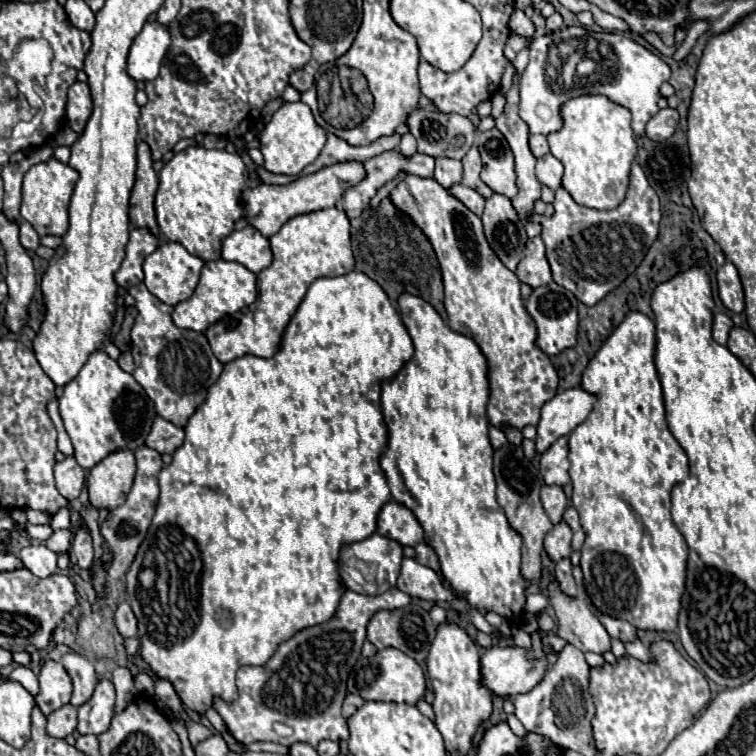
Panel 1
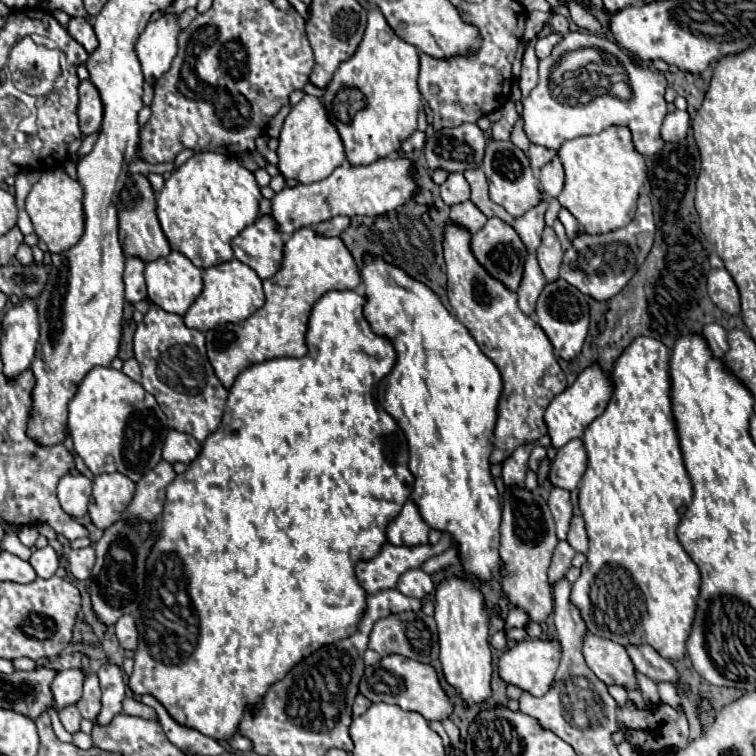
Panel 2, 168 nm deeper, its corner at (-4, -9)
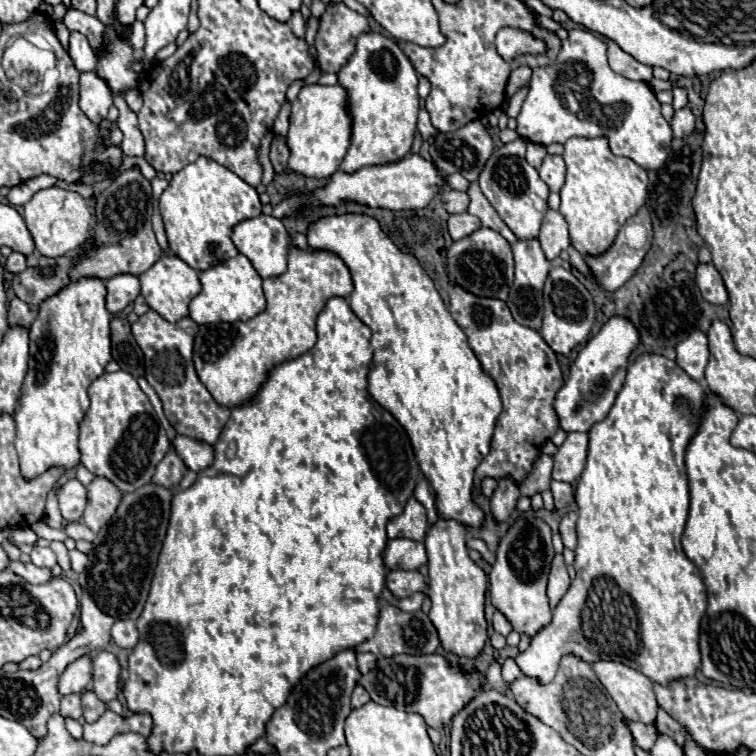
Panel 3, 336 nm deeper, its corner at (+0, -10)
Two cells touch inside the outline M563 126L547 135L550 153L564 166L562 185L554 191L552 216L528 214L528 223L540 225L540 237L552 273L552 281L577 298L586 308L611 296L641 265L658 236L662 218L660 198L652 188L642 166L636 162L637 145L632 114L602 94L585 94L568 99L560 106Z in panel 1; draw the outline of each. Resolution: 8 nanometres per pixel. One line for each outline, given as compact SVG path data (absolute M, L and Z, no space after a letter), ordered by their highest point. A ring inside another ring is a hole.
M585 94L560 106L563 126L547 135L550 153L564 166L562 186L581 206L611 210L625 199L637 145L632 114L602 94Z
M636 161L630 168L630 179L623 202L611 210L581 206L564 186L554 191L552 216L528 214L528 223L540 225L540 237L552 273L552 281L577 298L586 308L611 296L635 269L641 265L658 236L662 218L660 198L652 188L642 166Z

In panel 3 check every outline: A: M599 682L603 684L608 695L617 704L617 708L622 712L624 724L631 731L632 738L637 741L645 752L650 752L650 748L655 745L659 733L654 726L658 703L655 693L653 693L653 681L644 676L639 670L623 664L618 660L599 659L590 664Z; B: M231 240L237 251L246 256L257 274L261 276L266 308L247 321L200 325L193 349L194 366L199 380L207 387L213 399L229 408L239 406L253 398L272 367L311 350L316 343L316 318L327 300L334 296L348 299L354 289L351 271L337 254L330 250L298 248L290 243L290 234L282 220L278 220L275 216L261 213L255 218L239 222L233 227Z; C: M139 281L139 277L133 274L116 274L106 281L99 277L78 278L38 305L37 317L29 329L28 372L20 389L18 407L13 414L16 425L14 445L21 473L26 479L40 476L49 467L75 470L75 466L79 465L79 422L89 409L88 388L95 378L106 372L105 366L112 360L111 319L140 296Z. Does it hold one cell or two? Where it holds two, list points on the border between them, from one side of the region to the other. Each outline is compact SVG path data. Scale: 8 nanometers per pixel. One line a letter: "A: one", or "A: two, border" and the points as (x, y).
A: two, border (624, 719), (628, 718), (632, 721), (653, 724)
B: two, border (290, 243), (287, 247), (286, 270), (279, 275), (262, 279)
C: two, border (106, 281), (105, 307), (112, 316)

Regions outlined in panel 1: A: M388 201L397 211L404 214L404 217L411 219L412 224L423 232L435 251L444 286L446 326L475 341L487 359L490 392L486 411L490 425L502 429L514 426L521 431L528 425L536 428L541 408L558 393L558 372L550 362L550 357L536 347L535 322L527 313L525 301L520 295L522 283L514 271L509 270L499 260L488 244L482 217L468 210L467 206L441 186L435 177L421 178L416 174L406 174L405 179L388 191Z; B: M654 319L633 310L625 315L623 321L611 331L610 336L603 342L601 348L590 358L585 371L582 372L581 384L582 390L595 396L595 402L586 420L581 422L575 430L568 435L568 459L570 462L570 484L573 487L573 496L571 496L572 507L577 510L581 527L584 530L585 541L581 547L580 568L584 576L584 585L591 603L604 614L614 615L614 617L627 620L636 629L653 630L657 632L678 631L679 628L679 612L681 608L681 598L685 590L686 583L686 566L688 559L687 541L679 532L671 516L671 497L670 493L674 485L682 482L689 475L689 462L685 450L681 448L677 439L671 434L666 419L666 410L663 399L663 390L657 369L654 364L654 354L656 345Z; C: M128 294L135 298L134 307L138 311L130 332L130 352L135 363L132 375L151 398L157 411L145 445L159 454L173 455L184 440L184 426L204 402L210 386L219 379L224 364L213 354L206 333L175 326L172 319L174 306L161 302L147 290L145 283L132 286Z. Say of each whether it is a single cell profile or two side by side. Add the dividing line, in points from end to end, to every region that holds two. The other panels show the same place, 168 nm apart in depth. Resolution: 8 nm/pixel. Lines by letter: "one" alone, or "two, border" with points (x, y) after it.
A: one
B: one
C: two, border (157, 415), (170, 421), (183, 428)

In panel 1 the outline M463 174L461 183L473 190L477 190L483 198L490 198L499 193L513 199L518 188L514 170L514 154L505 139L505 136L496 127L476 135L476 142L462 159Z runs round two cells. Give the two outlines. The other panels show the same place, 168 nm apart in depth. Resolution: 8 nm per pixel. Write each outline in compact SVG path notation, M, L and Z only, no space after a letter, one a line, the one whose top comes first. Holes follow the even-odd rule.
M496 127L476 135L476 142L482 158L480 177L494 193L503 194L510 199L516 196L516 174L514 154L505 136Z
M477 145L471 146L470 150L462 159L463 174L461 183L473 190L477 190L483 198L490 198L494 194L493 190L483 182L480 177L482 170L482 158Z

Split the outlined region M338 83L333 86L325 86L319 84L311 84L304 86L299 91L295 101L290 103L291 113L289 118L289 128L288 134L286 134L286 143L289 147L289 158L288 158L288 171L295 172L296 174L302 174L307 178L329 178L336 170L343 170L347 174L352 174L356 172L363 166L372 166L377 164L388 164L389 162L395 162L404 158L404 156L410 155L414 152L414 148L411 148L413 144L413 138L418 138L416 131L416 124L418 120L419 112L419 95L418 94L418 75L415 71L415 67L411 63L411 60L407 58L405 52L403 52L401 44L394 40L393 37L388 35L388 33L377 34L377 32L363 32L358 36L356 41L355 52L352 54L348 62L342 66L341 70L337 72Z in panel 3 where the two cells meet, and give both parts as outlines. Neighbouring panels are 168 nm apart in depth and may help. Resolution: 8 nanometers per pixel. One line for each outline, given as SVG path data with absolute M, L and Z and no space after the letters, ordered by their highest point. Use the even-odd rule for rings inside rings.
M363 32L358 36L356 41L355 52L352 54L351 58L348 62L342 66L341 70L337 72L337 79L339 86L342 86L345 89L345 93L347 94L346 101L346 109L349 111L349 115L351 117L351 138L349 149L347 150L347 154L345 154L345 158L343 158L343 163L341 164L340 169L343 172L347 172L347 174L352 174L356 172L363 166L372 166L377 164L388 164L389 162L395 162L396 160L400 160L404 158L404 156L410 155L410 153L414 152L414 148L411 148L411 144L413 144L413 138L418 138L416 131L416 124L418 120L418 112L419 112L419 95L418 94L418 75L417 71L415 71L415 67L411 63L411 60L407 58L405 52L403 52L401 44L394 40L393 37L388 35L388 33L377 34L377 32Z
M338 83L333 86L303 85L295 101L290 103L290 123L285 137L290 152L288 171L307 178L324 179L340 170L351 138L351 117L346 101L345 89Z

